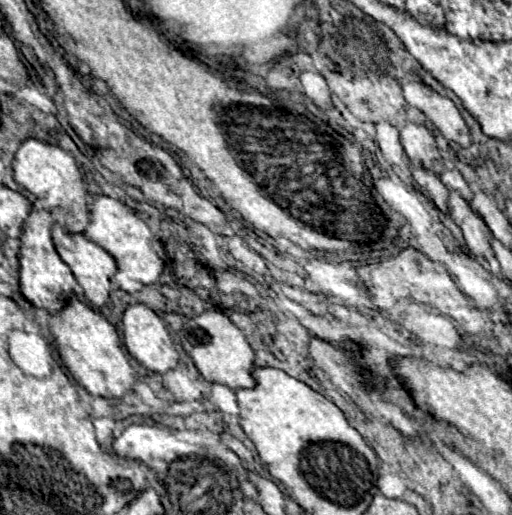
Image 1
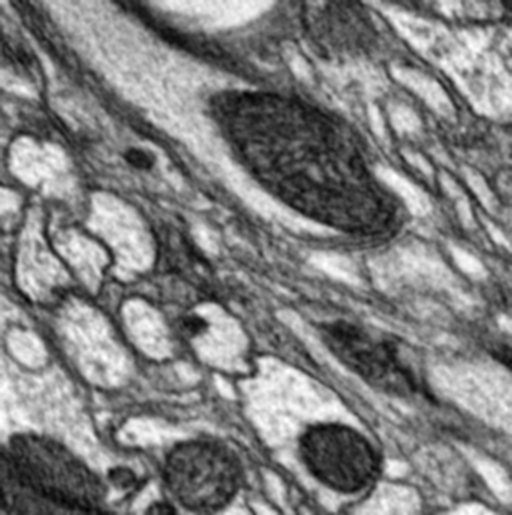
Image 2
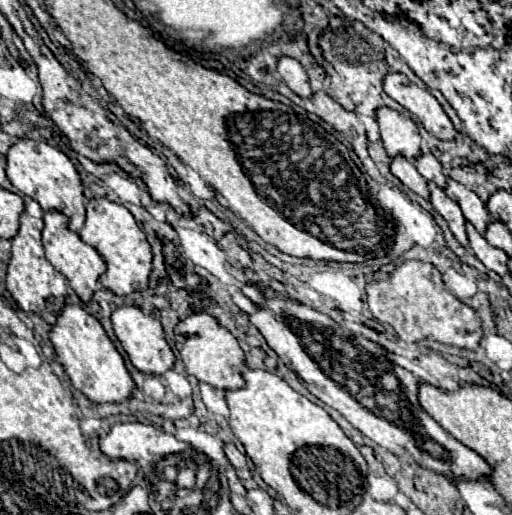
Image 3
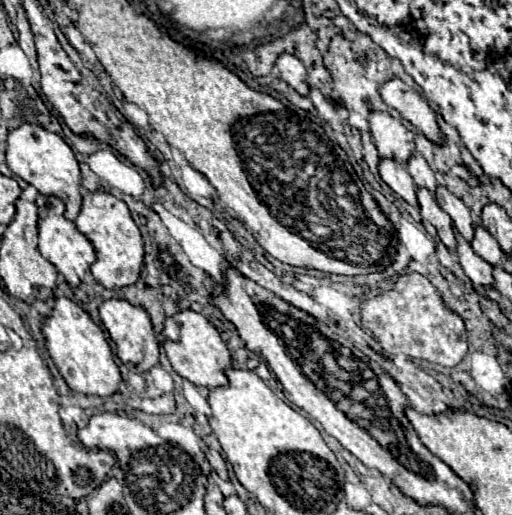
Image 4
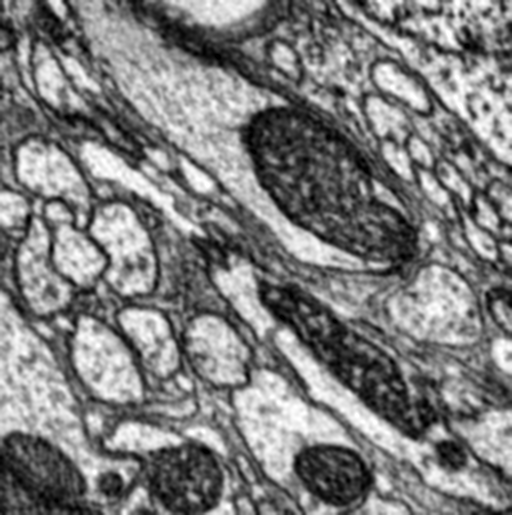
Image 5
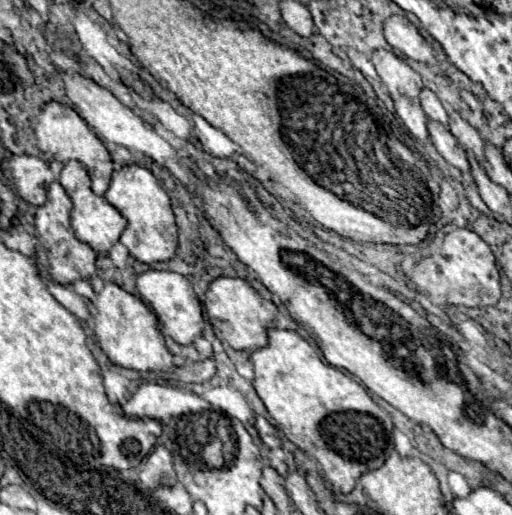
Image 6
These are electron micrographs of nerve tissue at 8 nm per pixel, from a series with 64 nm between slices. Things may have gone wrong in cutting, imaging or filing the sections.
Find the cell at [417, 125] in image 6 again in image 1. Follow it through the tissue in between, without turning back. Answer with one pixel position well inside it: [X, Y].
[439, 191]

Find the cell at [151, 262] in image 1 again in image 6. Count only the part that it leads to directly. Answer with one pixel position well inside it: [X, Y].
[152, 237]

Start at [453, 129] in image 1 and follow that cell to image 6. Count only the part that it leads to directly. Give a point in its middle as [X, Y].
[402, 34]

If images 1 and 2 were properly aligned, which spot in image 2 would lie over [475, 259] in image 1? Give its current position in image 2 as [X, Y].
[468, 239]

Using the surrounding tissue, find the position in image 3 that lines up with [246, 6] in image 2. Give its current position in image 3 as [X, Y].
[249, 21]

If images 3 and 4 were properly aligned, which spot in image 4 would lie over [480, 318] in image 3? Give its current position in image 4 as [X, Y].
[465, 335]

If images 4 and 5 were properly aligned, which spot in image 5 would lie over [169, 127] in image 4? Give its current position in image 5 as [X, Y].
[171, 131]

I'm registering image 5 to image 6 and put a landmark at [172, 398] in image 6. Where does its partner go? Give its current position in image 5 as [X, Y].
[153, 434]

